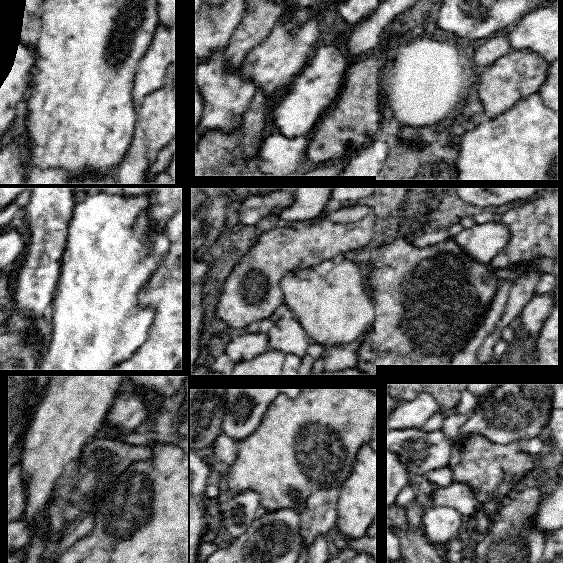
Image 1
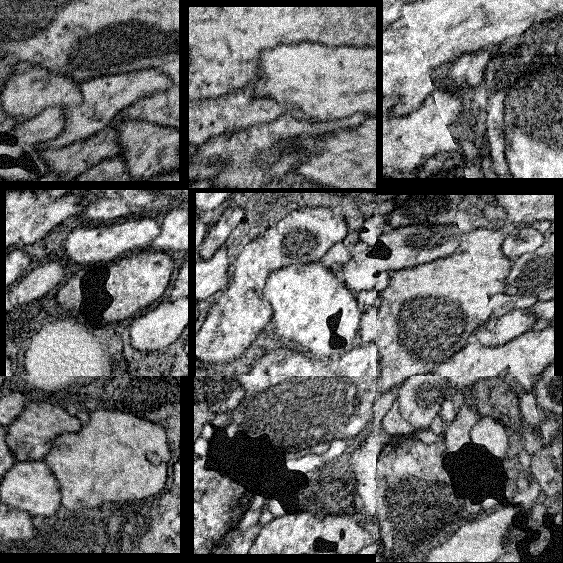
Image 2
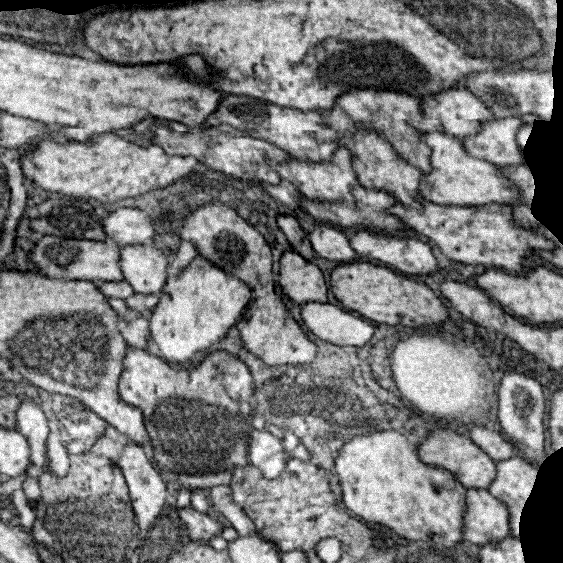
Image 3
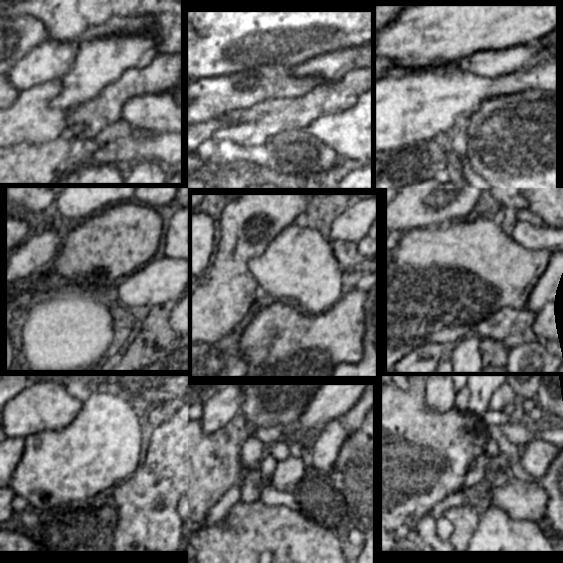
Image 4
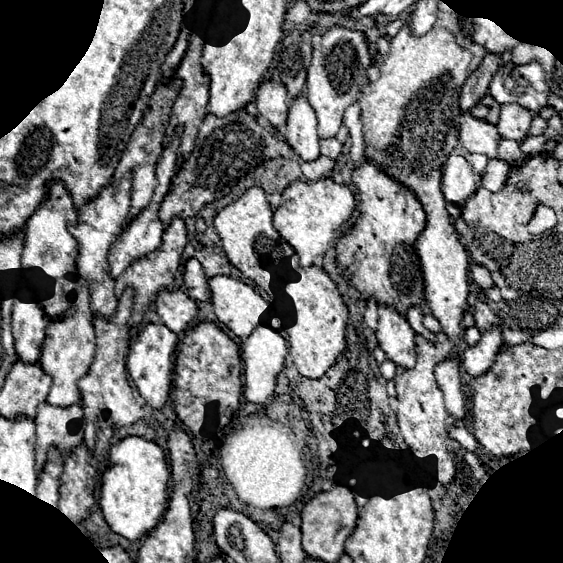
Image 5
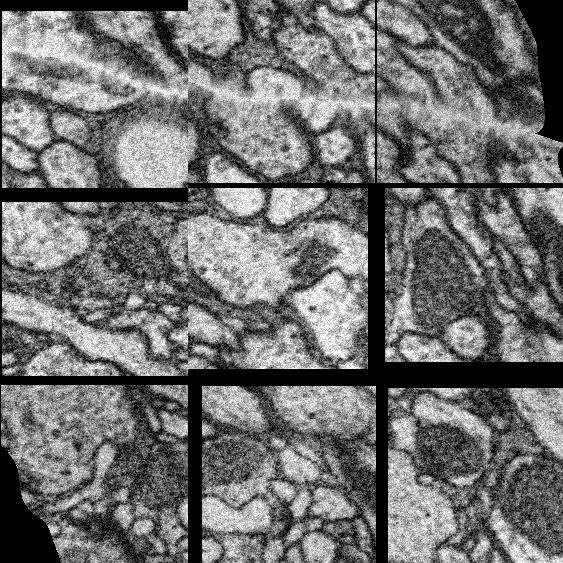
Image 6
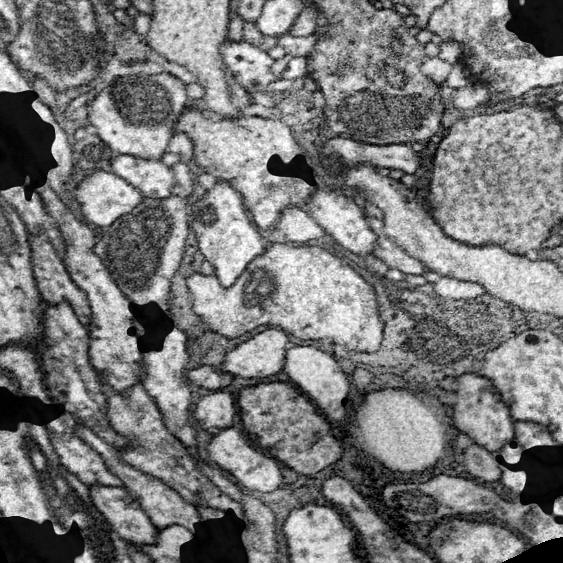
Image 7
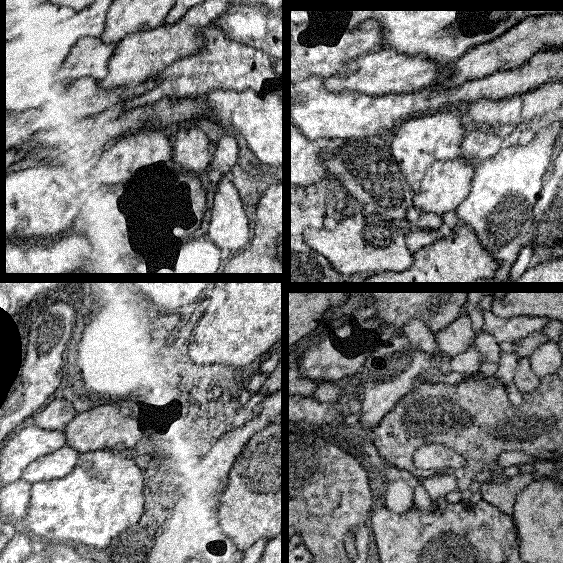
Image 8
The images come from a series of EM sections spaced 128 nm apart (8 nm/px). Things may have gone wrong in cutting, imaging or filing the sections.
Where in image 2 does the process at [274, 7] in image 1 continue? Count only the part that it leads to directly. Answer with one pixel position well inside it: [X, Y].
[75, 158]

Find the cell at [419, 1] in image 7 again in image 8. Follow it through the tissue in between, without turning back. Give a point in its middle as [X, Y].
[502, 495]

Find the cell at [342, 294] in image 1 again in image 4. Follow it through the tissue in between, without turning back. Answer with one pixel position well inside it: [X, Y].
[299, 265]

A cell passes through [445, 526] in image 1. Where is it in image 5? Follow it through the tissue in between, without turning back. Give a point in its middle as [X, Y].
[515, 121]

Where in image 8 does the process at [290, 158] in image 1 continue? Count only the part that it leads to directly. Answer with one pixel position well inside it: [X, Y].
[191, 149]

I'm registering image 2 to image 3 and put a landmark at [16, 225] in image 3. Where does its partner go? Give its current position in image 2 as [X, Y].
[506, 164]

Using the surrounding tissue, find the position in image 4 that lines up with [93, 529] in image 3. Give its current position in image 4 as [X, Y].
[401, 470]

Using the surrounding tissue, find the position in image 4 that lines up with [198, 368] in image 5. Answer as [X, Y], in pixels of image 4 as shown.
[119, 225]

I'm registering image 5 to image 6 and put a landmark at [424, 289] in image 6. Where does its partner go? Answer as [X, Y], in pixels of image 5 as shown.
[250, 154]

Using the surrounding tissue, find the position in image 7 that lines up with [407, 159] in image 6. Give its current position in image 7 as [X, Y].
[153, 390]

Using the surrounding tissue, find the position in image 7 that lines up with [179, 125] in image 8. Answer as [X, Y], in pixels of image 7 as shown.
[193, 427]

